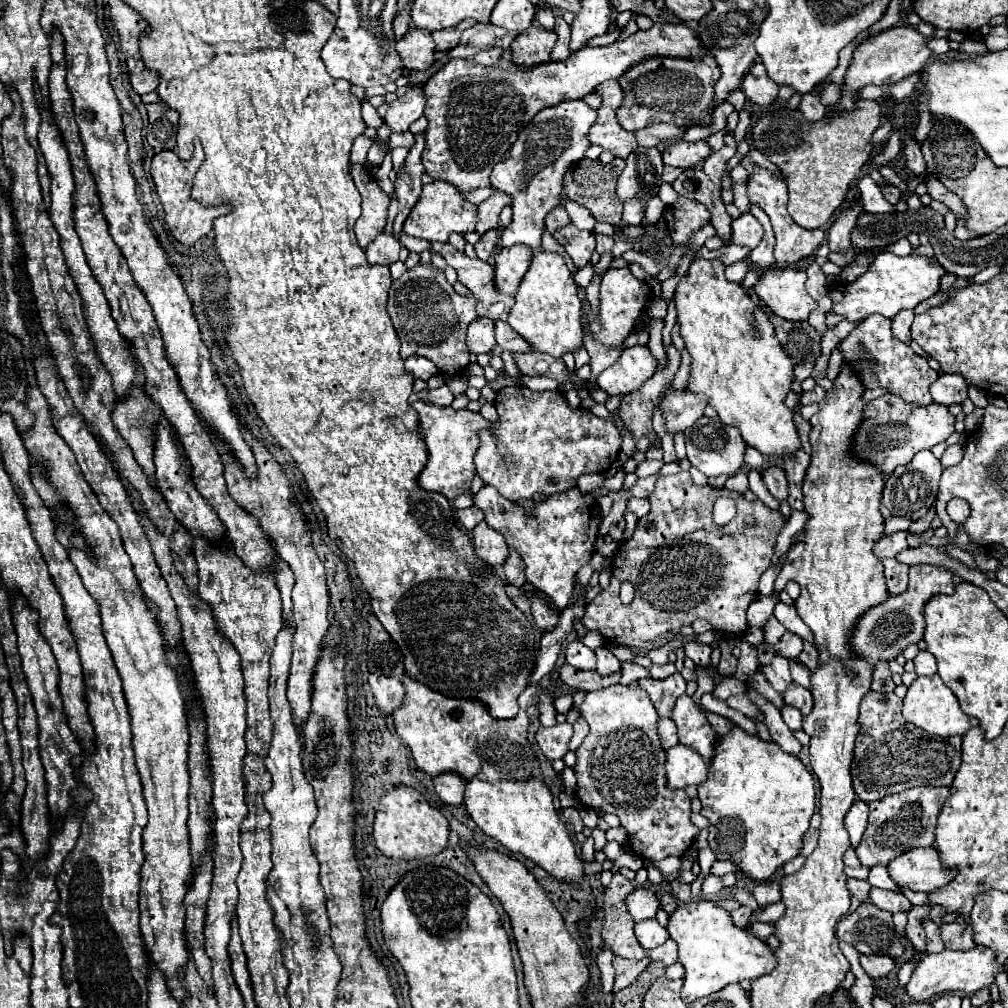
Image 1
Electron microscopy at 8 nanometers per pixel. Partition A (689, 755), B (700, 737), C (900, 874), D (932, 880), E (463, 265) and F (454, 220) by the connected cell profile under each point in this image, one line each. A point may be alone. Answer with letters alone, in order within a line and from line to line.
A
B
C D
E
F

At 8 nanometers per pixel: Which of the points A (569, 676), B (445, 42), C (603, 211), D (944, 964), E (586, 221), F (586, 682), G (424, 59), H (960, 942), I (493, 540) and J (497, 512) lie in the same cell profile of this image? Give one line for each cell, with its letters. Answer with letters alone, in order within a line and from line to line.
A F
B
C
D
E
G
H
I
J

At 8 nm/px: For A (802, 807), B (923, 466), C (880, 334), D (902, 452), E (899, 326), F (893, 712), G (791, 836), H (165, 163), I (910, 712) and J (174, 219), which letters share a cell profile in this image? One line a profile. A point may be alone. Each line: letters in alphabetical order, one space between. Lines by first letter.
A G
B
C
D
E
F
H J
I

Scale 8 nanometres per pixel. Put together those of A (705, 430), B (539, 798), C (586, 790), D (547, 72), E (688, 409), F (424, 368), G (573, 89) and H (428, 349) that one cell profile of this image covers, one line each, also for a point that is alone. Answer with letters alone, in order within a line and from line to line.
A
B
C
D G
E
F
H

